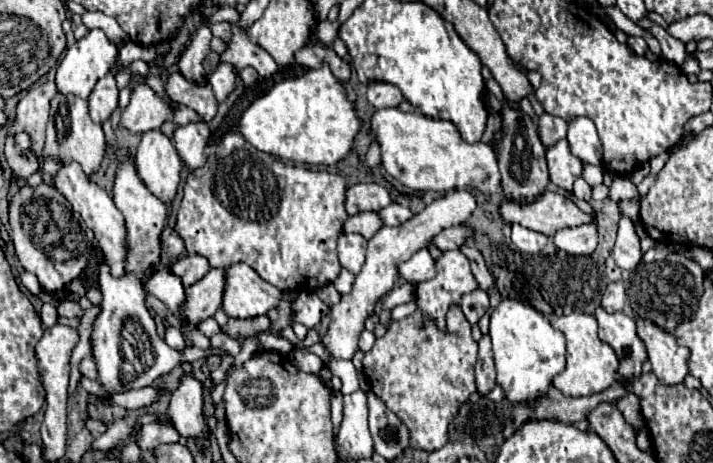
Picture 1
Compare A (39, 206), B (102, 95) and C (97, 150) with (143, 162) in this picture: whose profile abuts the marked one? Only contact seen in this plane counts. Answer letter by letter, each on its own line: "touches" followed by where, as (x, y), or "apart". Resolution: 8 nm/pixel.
A: apart
B: apart
C: apart

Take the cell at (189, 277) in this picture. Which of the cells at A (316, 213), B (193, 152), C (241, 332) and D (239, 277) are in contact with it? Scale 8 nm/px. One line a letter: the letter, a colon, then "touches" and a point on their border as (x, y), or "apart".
A: touches (202, 255)
B: apart
C: apart
D: apart

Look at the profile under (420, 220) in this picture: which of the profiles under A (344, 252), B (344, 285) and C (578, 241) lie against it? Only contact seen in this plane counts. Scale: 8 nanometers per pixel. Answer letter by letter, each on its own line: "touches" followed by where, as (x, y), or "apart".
A: touches (364, 259)
B: touches (350, 287)
C: apart

